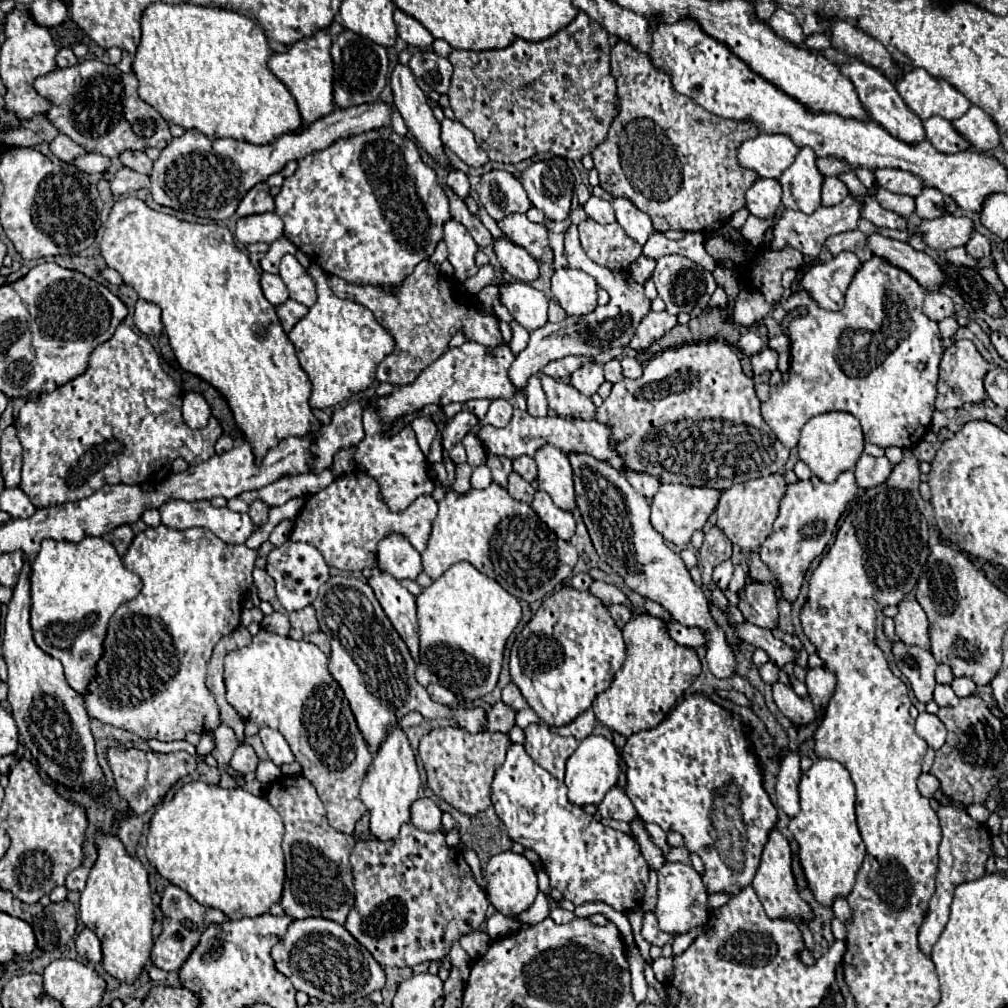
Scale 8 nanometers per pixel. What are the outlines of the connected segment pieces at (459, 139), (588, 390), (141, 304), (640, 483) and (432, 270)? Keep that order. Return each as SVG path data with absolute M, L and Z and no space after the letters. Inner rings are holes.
M445 118L440 122L441 140L447 148L451 148L465 164L469 166L483 166L489 162L489 156L485 150L481 150L473 138L473 132L467 130L461 122Z
M583 360L583 366L575 370L575 374L571 374L571 380L569 380L569 384L585 396L593 396L603 382L605 382L603 364L595 364L589 360Z
M137 300L135 304L135 326L143 332L143 334L161 334L163 324L161 324L161 310L157 304L147 302L147 300Z
M515 408L511 422L505 428L495 428L495 426L481 426L477 430L477 438L487 446L487 450L491 454L497 456L507 456L507 458L519 458L523 454L533 456L535 450L543 448L543 444L553 444L555 448L563 450L563 452L587 452L599 460L609 462L615 470L619 470L629 484L645 498L653 498L661 486L661 482L649 474L639 474L639 472L629 472L625 470L625 462L623 456L613 452L609 446L609 426L597 422L597 420L579 420L579 418L561 418L561 416L545 416L545 418L535 418L531 416L527 410L519 410Z
M423 260L415 266L413 274L407 276L403 280L403 284L389 292L385 290L383 286L359 286L359 284L349 284L345 282L343 278L339 276L329 276L329 286L333 290L335 296L339 298L347 298L347 300L353 300L365 308L369 308L373 312L373 316L377 318L377 322L393 336L395 340L395 348L393 352L377 366L377 372L375 372L375 378L379 382L391 382L395 386L405 386L405 384L411 384L415 382L415 378L431 364L435 362L441 354L447 352L447 344L449 340L457 334L457 332L463 332L467 340L471 342L479 342L483 346L489 346L489 348L495 348L495 346L501 346L505 344L503 338L501 338L501 332L499 332L499 318L495 316L495 312L491 310L483 310L479 306L475 306L471 300L463 300L463 296L459 296L459 290L457 290L457 282L455 278L449 278L445 276L443 272L439 272L429 260Z

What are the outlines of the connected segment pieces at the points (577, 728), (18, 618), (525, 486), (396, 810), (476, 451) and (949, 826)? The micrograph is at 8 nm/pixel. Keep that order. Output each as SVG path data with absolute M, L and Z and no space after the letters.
M589 708L583 714L579 714L573 722L569 722L567 726L561 726L561 728L549 726L549 730L555 734L561 734L561 736L575 736L577 740L583 740L585 736L589 736L593 732L593 726L595 726L595 714Z
M25 558L21 576L13 588L11 602L7 604L5 630L1 642L1 654L9 670L7 684L9 684L11 712L17 722L21 742L31 750L33 758L47 776L75 790L89 788L93 794L103 794L105 792L105 788L101 786L103 772L97 764L95 742L89 730L91 718L83 706L81 694L67 684L61 662L45 654L33 640L29 624L29 610L31 610L29 572L31 572L31 560Z
M511 472L511 474L509 474L507 492L509 492L515 500L521 500L521 502L527 502L527 504L531 504L531 502L533 502L533 496L535 496L535 488L533 488L527 480L523 480L517 472Z
M393 728L385 738L385 742L381 744L379 752L375 754L373 764L365 774L361 786L361 800L369 812L369 830L377 840L381 842L395 840L399 836L399 828L405 822L411 822L409 808L411 802L419 798L419 788L421 788L421 778L417 772L417 764L409 740L403 734L403 730Z
M469 432L462 440L462 444L465 447L467 454L467 463L470 466L474 468L481 464L485 464L486 454L484 452L482 444L476 438L474 433Z
M941 806L937 810L937 816L941 820L941 830L943 830L943 840L939 844L939 872L936 874L936 890L929 902L929 910L925 914L925 920L919 928L919 950L929 956L933 944L937 942L939 934L943 932L947 920L949 920L949 906L953 900L953 888L977 880L985 874L985 862L991 856L991 836L985 824L975 822L965 810L957 806Z

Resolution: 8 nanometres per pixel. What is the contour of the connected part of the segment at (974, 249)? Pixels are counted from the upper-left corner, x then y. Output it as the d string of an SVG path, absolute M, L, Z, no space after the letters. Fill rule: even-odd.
M975 232L973 236L971 236L971 240L967 242L967 252L975 258L975 260L983 260L983 262L987 262L989 258L991 258L991 244L989 244L989 240L985 238L985 236L981 236L979 232Z

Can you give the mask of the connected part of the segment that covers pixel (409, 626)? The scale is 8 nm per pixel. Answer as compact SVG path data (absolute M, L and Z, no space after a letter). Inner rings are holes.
M381 572L367 580L373 588L379 604L383 606L393 628L407 644L411 656L419 656L419 632L417 632L417 610L415 596L403 588L391 574Z

